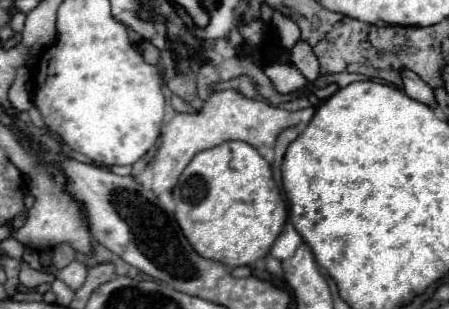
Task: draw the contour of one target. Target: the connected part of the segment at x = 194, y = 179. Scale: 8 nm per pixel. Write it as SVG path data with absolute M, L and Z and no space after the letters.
M234 140L198 152L182 172L174 192L176 220L202 256L230 268L262 260L286 222L286 204L272 178L270 164L246 142Z

